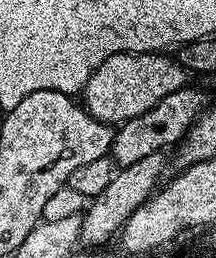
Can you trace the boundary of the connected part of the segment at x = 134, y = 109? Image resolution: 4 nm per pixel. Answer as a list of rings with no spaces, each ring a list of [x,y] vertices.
[[[118,53],[101,67],[94,69],[81,91],[81,104],[93,115],[93,119],[103,121],[112,127],[133,119],[137,115],[145,115],[149,107],[157,107],[165,95],[184,88],[188,84],[189,73],[170,56],[158,53]]]

